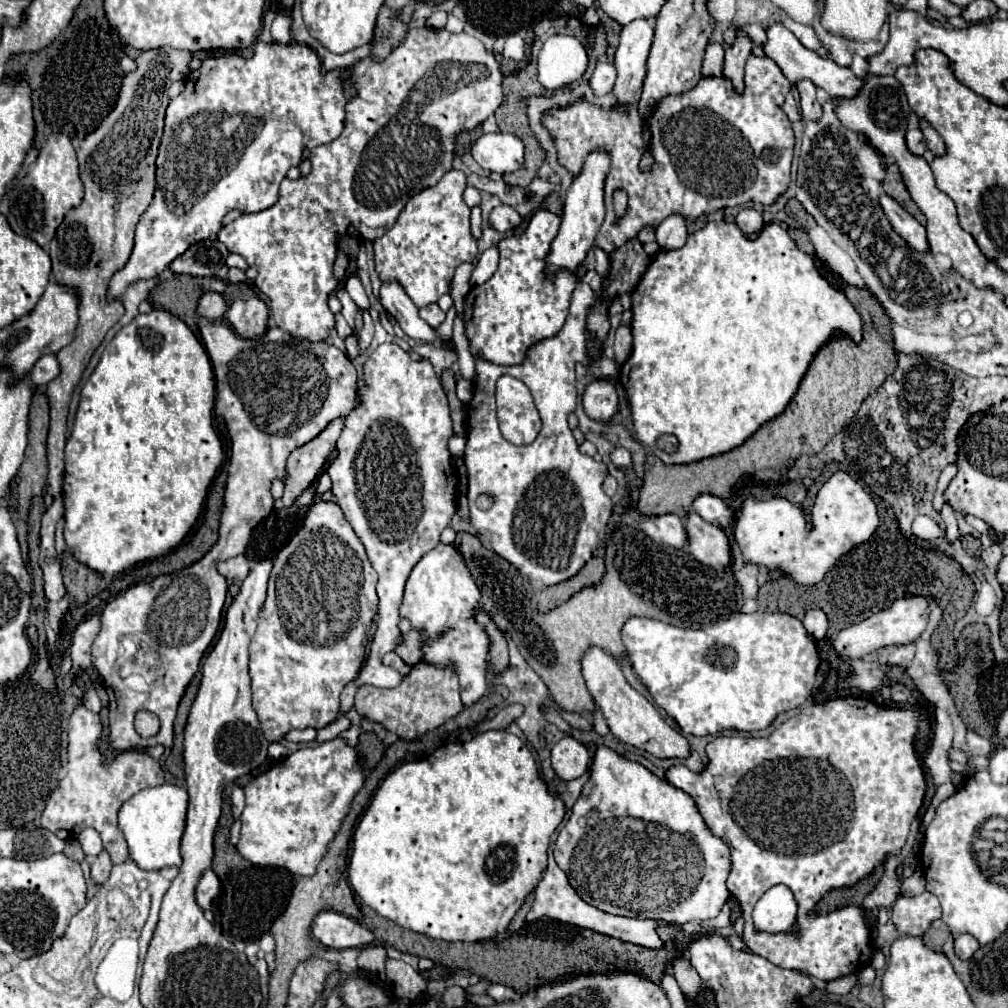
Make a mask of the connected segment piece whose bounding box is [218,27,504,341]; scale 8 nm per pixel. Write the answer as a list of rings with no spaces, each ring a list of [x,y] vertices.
[[[426,27],[410,29],[404,43],[398,45],[384,63],[366,57],[352,67],[358,97],[346,103],[346,127],[342,135],[310,151],[312,173],[296,181],[284,179],[280,183],[280,199],[274,207],[240,215],[234,223],[218,231],[218,241],[222,241],[230,253],[242,255],[248,265],[258,271],[254,285],[270,299],[270,313],[280,329],[310,341],[324,341],[330,335],[334,315],[326,301],[330,293],[338,289],[338,281],[332,275],[338,239],[344,237],[348,225],[352,225],[364,241],[373,242],[394,225],[410,195],[436,185],[442,175],[452,169],[456,135],[480,125],[502,103],[502,77],[500,63],[478,39],[466,33],[454,35],[444,29],[432,31]]]

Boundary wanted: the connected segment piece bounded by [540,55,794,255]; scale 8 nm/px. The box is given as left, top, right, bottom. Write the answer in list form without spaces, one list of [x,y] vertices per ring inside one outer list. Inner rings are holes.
[[[750,55],[744,71],[744,91],[736,93],[730,79],[724,77],[702,77],[696,87],[684,95],[668,95],[656,103],[654,111],[648,117],[642,117],[638,107],[628,107],[628,111],[612,111],[612,107],[596,107],[586,99],[576,99],[566,107],[554,107],[542,115],[542,125],[550,131],[558,163],[566,167],[574,177],[580,175],[580,167],[584,167],[584,159],[596,151],[596,147],[604,147],[608,155],[612,155],[612,167],[608,171],[606,187],[604,187],[604,203],[606,203],[606,219],[598,231],[596,247],[604,253],[614,253],[626,241],[632,241],[640,229],[658,227],[670,215],[682,215],[686,221],[694,221],[700,215],[716,213],[718,209],[736,207],[742,203],[760,203],[772,205],[791,182],[792,153],[794,153],[794,133],[791,122],[782,111],[784,99],[792,83],[782,75],[780,67],[770,57],[754,57]],[[644,127],[650,131],[650,143],[644,141]],[[644,151],[652,153],[654,163],[648,171],[642,171],[640,159]],[[614,189],[628,191],[628,211],[616,221],[612,209],[612,193]]]

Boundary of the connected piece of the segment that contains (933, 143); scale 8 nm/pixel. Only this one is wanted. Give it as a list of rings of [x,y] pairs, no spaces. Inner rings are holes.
[[[926,121],[920,123],[920,129],[922,129],[922,133],[924,133],[924,139],[926,139],[928,149],[930,149],[936,157],[942,157],[942,155],[946,153],[946,145],[944,145],[942,137],[940,137],[940,135],[938,135]]]

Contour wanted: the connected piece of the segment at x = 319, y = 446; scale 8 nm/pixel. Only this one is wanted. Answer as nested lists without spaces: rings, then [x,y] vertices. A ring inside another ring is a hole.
[[[334,419],[316,439],[308,441],[306,445],[298,447],[290,453],[286,463],[286,479],[284,479],[284,495],[282,505],[292,505],[302,491],[306,491],[316,475],[322,471],[328,455],[336,449],[336,441],[340,437],[340,431],[344,429],[344,419]]]

